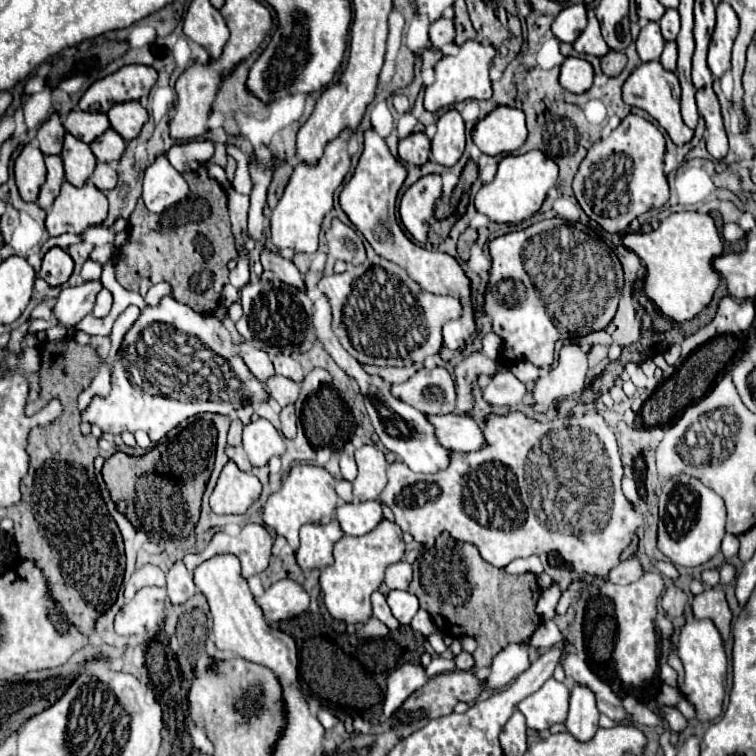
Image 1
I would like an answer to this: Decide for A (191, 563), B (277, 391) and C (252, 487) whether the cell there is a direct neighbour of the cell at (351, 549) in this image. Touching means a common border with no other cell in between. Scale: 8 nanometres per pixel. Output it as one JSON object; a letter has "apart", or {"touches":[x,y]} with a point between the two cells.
{"A":"apart","B":"apart","C":"apart"}

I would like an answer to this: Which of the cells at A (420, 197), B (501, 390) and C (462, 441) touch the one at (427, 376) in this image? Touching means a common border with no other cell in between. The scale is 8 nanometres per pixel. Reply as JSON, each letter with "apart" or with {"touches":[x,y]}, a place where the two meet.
{"A":"apart","B":"apart","C":{"touches":[440,414]}}

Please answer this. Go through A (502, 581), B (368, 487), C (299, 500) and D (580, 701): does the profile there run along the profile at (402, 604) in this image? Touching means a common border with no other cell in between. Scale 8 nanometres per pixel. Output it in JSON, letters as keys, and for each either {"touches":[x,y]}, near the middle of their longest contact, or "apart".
{"A":{"touches":[416,596]},"B":"apart","C":"apart","D":"apart"}

